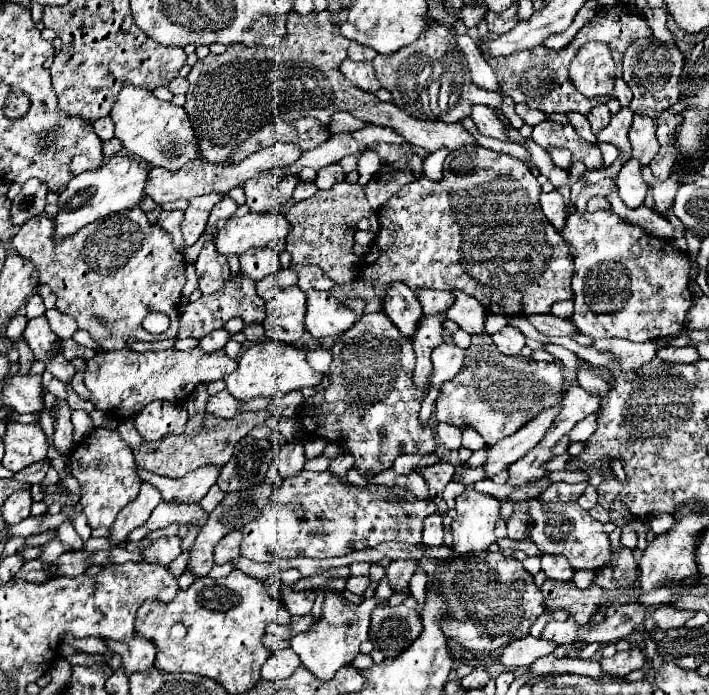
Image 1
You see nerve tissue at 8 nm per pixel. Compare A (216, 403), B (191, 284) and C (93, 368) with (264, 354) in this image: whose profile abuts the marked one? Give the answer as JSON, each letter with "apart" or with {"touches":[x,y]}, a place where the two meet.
{"A":{"touches":[233,396]},"B":"apart","C":{"touches":[231,372]}}

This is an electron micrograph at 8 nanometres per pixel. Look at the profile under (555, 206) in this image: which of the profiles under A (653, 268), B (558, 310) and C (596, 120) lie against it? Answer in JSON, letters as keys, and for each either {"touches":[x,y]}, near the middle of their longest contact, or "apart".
{"A":{"touches":[564,223]},"B":"apart","C":"apart"}

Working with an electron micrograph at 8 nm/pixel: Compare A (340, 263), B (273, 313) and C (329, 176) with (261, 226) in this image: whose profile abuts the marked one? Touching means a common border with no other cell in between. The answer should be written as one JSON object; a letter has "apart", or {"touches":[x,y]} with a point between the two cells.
{"A":{"touches":[290,226]},"B":"apart","C":"apart"}

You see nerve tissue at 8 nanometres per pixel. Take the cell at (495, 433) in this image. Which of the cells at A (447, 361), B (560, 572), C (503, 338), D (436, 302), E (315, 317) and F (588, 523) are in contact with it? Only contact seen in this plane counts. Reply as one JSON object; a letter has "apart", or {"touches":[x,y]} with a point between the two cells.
{"A":{"touches":[458,371]},"B":"apart","C":{"touches":[500,351]},"D":"apart","E":"apart","F":"apart"}

